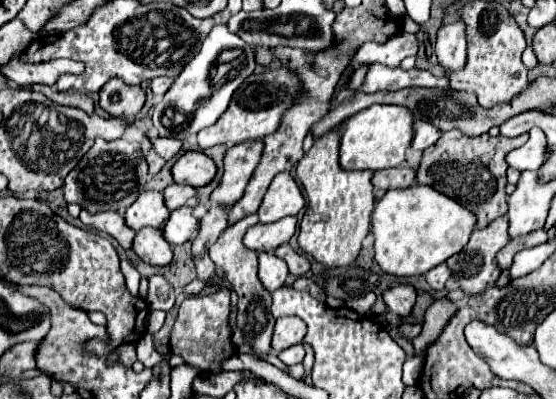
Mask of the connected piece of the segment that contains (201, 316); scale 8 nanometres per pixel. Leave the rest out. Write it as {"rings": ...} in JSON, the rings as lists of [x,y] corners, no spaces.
{"rings":[[[221,287],[215,293],[187,297],[177,313],[177,321],[171,329],[169,347],[173,353],[181,355],[187,365],[203,369],[203,373],[219,373],[221,361],[233,355],[233,345],[229,345],[229,289]]]}

